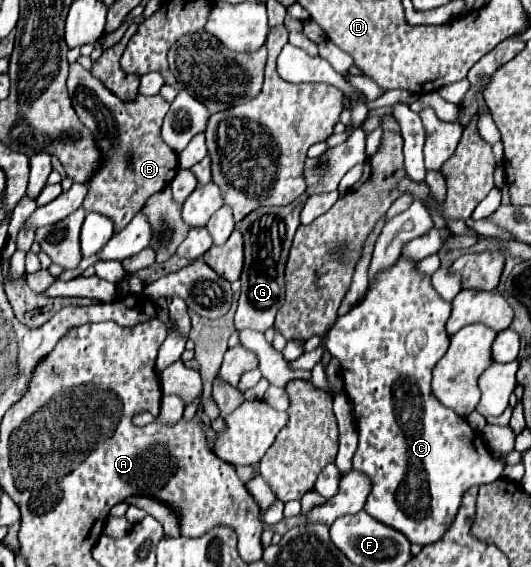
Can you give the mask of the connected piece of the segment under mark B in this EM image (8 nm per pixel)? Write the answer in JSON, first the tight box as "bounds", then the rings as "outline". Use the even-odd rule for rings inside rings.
{"bounds":[67,62,177,232],"outline":[[[79,62],[69,66],[67,90],[81,124],[91,130],[101,152],[99,168],[87,180],[89,192],[83,208],[107,216],[115,232],[119,232],[143,208],[147,198],[169,186],[177,174],[177,154],[161,140],[161,122],[169,110],[169,102],[161,96],[141,94],[135,100],[119,100]]]}

